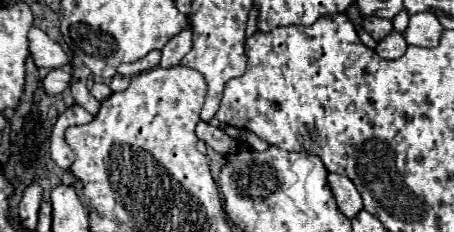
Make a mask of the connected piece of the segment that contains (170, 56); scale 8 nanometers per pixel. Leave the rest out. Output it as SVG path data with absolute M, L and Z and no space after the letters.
M182 29L182 33L173 37L162 49L160 67L171 68L180 64L180 61L192 49L192 31Z

